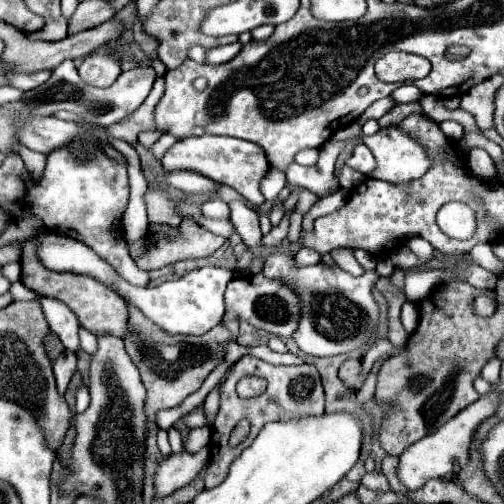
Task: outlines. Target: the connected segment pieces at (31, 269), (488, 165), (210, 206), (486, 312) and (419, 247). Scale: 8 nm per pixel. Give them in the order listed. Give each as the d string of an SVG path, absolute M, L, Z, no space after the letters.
M35 242L25 244L21 258L21 282L37 292L39 296L57 298L67 304L67 308L77 316L79 324L93 334L99 332L113 332L113 336L123 338L127 330L127 306L119 294L115 294L111 288L101 284L99 280L85 276L85 274L73 274L73 272L53 272L43 266L43 262L37 256Z
M483 148L469 150L467 162L469 162L469 170L472 174L481 179L491 179L497 176L492 158L487 154L487 150L483 150Z
M209 200L203 206L203 214L207 218L221 218L221 220L229 220L229 204L221 202L221 200Z
M477 296L473 304L475 312L479 316L491 316L495 312L495 302L487 296Z
M409 238L407 240L407 246L425 262L431 262L433 260L433 246L427 244L427 240L421 240L421 238Z

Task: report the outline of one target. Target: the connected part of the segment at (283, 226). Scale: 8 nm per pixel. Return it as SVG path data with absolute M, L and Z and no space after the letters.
M281 220L279 226L271 228L271 232L267 236L263 236L263 246L265 248L273 248L273 246L279 246L283 242L283 238L287 236L287 230L289 230L289 220Z

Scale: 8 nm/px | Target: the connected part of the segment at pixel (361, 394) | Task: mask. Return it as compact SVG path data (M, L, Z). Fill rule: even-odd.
M383 356L383 358L379 358L377 362L375 362L375 366L372 367L364 385L356 394L357 401L360 404L364 404L366 401L371 399L374 396L376 383L377 383L377 374L383 364L383 362L387 359L387 356Z

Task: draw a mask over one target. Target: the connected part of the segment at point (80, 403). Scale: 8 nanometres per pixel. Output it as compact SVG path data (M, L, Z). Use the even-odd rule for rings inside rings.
M79 384L75 390L75 410L85 412L89 406L89 390L85 384Z

